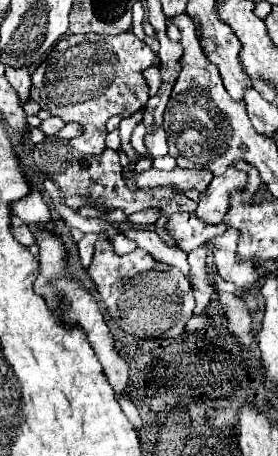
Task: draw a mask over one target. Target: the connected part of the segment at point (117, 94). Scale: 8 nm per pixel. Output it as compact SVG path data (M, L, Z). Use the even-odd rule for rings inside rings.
M126 31L126 33L120 33L120 35L94 35L94 33L66 35L54 45L54 49L48 53L46 61L42 61L42 65L38 65L36 71L32 73L30 97L42 109L46 109L52 115L64 119L66 123L70 123L70 121L82 123L82 127L84 127L82 135L70 141L70 145L76 151L90 153L90 155L92 153L102 153L104 151L104 137L106 137L104 123L116 113L122 113L124 117L128 117L128 115L136 113L148 101L148 85L142 77L142 71L146 67L152 67L154 59L156 59L156 53L152 53L152 49L144 41L140 41L132 31ZM86 117L92 117L90 119L92 121L90 123L92 125L90 133L86 129Z

